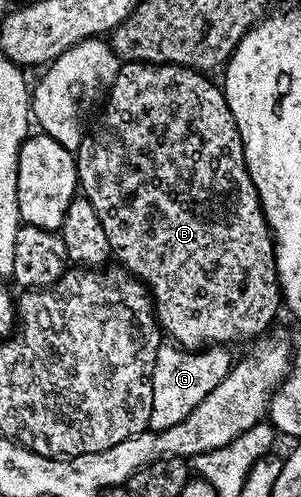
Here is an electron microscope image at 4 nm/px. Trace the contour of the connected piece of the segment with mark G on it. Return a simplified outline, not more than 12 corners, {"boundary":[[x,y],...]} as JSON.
{"boundary":[[161,345],[148,430],[174,427],[232,370],[223,345]]}

